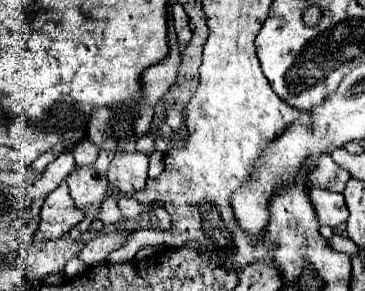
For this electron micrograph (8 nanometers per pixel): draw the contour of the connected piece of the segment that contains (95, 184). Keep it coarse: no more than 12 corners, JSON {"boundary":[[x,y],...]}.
{"boundary":[[99,151],[91,167],[69,173],[69,193],[95,219],[107,189],[113,155]]}

